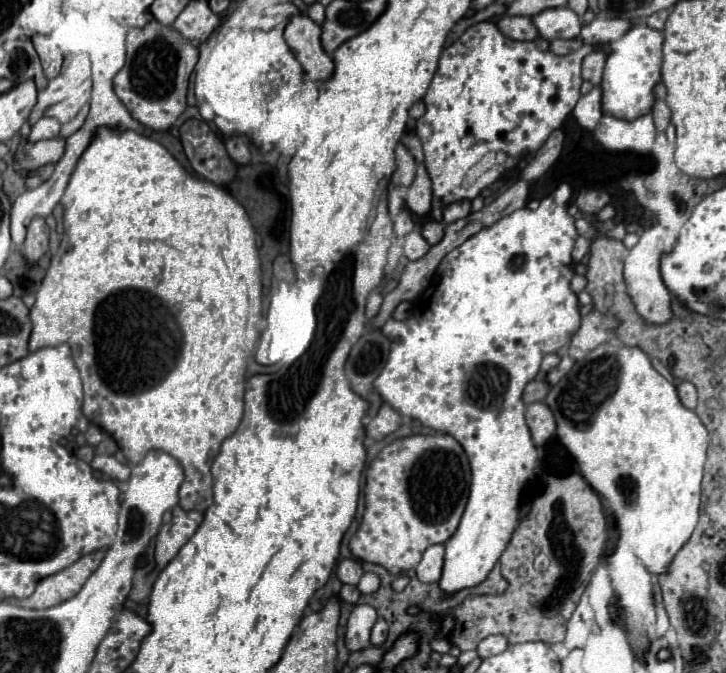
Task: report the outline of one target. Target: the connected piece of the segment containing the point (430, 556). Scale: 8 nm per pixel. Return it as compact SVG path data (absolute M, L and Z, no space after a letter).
M433 544L425 550L421 562L417 564L417 576L421 582L437 582L441 578L443 570L443 558L445 558L445 546Z

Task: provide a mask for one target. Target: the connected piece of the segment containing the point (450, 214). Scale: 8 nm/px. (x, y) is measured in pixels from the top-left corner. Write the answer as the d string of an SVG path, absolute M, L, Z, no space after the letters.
M469 200L445 204L443 206L443 224L451 224L455 220L461 220L461 218L469 216L469 212L471 212L471 202Z

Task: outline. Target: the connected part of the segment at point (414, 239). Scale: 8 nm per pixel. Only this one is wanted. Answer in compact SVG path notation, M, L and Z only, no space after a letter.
M413 230L405 236L405 244L403 244L405 256L409 260L419 260L421 256L425 256L429 252L429 244L425 242L425 238L419 234L419 230Z

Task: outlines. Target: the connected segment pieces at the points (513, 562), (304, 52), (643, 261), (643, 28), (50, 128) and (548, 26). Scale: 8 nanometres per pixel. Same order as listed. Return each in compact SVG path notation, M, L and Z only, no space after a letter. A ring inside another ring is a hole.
M571 474L567 478L545 476L545 484L547 484L545 492L533 500L527 518L521 520L521 524L517 526L513 534L513 552L509 544L501 556L503 578L509 582L509 588L505 590L505 594L471 594L451 610L455 618L455 626L449 634L449 642L457 646L461 652L475 650L483 638L493 634L503 634L509 640L509 644L533 642L533 640L539 640L545 644L563 642L567 620L577 608L581 594L585 586L589 584L591 574L595 572L603 556L607 532L605 532L601 498L599 494L595 494L595 490L591 490L591 486L587 486L581 474ZM541 552L549 556L551 566L543 572L537 572L537 570L533 572L533 560Z
M309 16L291 18L285 28L285 42L313 80L321 82L333 74L333 58L321 46L321 28Z
M655 224L645 228L639 234L639 242L631 248L629 256L625 258L625 282L627 292L633 298L637 312L649 322L649 324L665 324L671 318L671 294L665 288L659 272L659 258L663 252L669 252L677 242L677 234Z
M635 22L623 38L611 42L601 80L601 112L621 120L635 120L651 112L655 104L655 86L661 82L663 30L653 30L645 22Z
M45 116L45 118L41 118L41 120L31 128L27 140L29 140L31 144L35 144L35 142L39 142L39 140L57 138L57 136L59 136L59 128L61 128L61 124L59 124L55 118L47 118L47 116Z
M555 8L555 10L543 10L543 14L537 14L531 18L539 36L545 40L555 38L577 38L581 30L579 16L571 8Z

